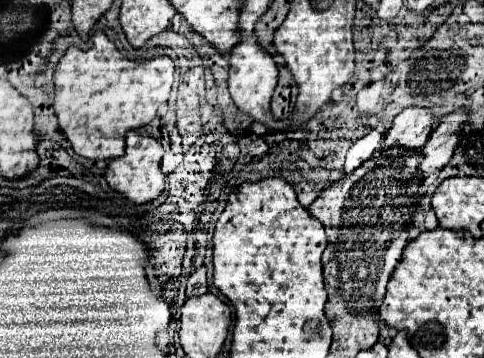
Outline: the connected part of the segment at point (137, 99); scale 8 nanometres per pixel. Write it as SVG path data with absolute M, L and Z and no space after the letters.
M103 32L93 36L93 48L87 52L71 46L55 72L55 112L75 154L91 160L123 156L125 134L147 126L157 116L159 106L167 104L173 72L173 60L167 56L149 62L119 60L115 44Z

